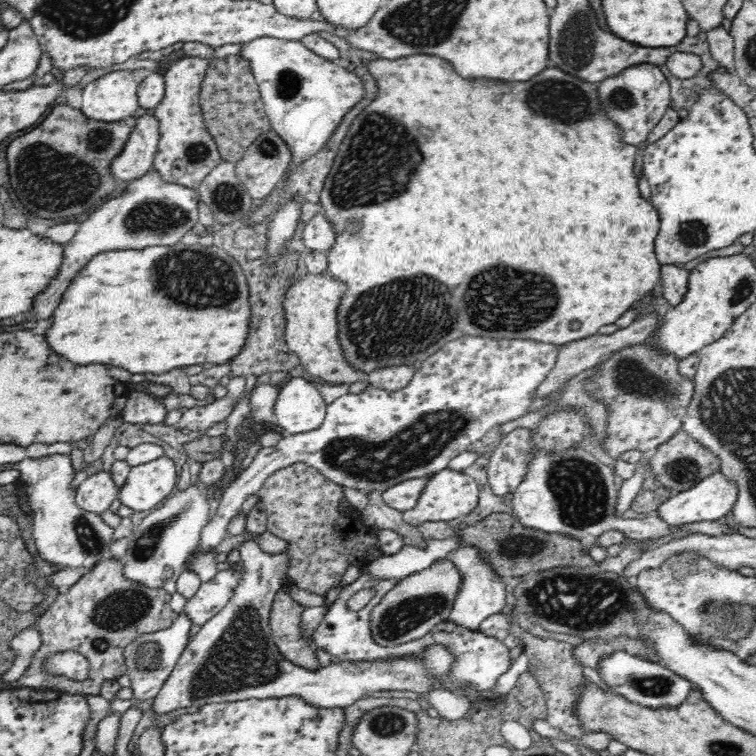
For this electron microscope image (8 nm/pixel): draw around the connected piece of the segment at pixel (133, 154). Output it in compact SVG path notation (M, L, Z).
M149 111L137 118L125 151L114 161L115 176L130 182L148 174L153 168L159 140L160 119L156 117L156 113Z

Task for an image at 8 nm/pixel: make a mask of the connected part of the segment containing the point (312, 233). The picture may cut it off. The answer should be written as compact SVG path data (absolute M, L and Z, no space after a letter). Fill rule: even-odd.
M324 210L317 212L301 230L302 240L309 252L320 252L328 257L338 242L338 233Z

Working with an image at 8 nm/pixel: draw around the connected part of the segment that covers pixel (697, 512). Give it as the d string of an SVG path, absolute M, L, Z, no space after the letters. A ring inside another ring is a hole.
M716 472L684 492L672 493L660 502L654 513L666 524L666 534L671 534L690 524L715 522L726 516L734 506L735 497L735 485L724 480L724 477Z

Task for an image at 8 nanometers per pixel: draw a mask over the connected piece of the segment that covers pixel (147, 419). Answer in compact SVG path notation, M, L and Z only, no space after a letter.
M132 391L126 408L122 412L122 422L132 424L156 424L156 426L172 426L168 422L168 408L160 399L152 394Z

